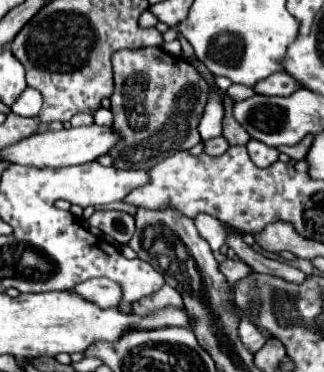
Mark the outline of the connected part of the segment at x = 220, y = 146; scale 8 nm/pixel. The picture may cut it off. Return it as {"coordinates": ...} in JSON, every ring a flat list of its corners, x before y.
{"coordinates":[[215,137,215,139,205,141,205,153,209,153,209,155,221,155,227,149,229,149,229,145,227,145,227,139,223,139,223,137]]}

